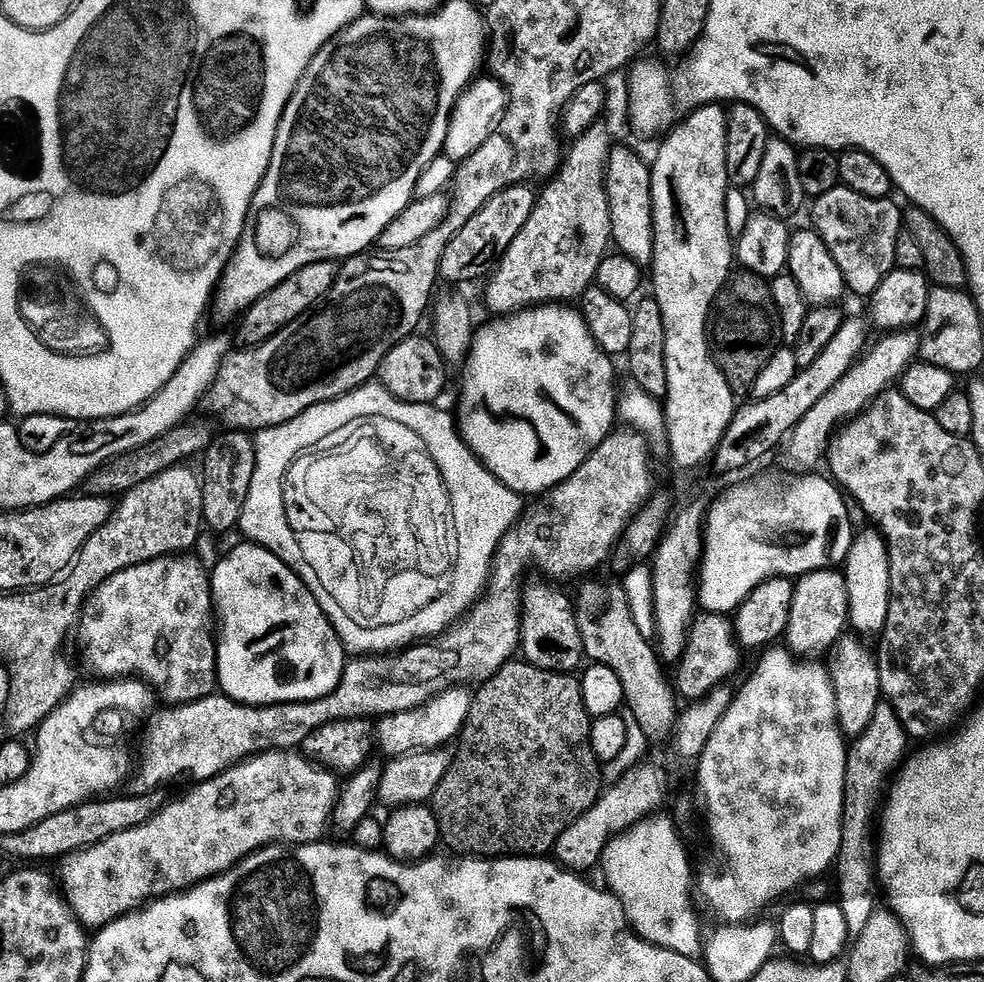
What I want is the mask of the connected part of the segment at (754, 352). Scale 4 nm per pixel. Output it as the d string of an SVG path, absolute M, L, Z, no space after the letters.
M740 270L729 279L716 297L714 311L710 317L710 340L716 365L724 371L729 386L734 390L751 389L752 384L758 382L758 374L766 370L766 362L770 362L770 358L774 358L776 351L782 347L778 306L774 302L772 285L765 277Z

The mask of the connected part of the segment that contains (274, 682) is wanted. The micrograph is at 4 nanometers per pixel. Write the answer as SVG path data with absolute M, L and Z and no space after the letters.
M243 542L225 560L216 564L216 569L211 569L210 579L212 581L212 602L214 605L214 616L218 621L218 639L216 641L216 679L218 688L223 695L239 704L250 704L253 706L267 706L269 704L301 704L307 700L317 700L323 696L329 696L340 684L346 663L346 645L340 639L336 629L332 627L331 620L322 610L322 606L314 598L314 594L304 584L304 579L286 563L279 560L269 548L264 548L255 542Z

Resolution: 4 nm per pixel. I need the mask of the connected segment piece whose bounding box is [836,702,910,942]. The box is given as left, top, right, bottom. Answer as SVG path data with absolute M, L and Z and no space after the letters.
M882 702L876 707L870 726L863 735L857 737L855 744L852 755L849 755L847 760L842 842L836 863L840 884L838 903L846 917L848 938L852 942L864 932L871 916L878 908L877 861L874 834L872 838L872 822L874 820L875 823L875 816L880 808L878 802L884 788L887 789L891 778L907 757L906 748L908 744L910 745L910 737L895 710L888 703Z

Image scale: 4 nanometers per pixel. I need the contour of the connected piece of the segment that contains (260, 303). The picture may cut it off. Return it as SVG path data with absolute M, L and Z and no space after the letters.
M323 260L310 266L302 266L302 270L290 274L290 278L274 286L265 296L258 297L253 304L248 305L244 314L244 325L240 328L240 334L245 340L243 343L248 346L264 344L270 338L274 338L274 334L290 326L290 322L302 318L302 314L309 312L324 299L324 295L340 277L340 269L341 265L334 260Z

